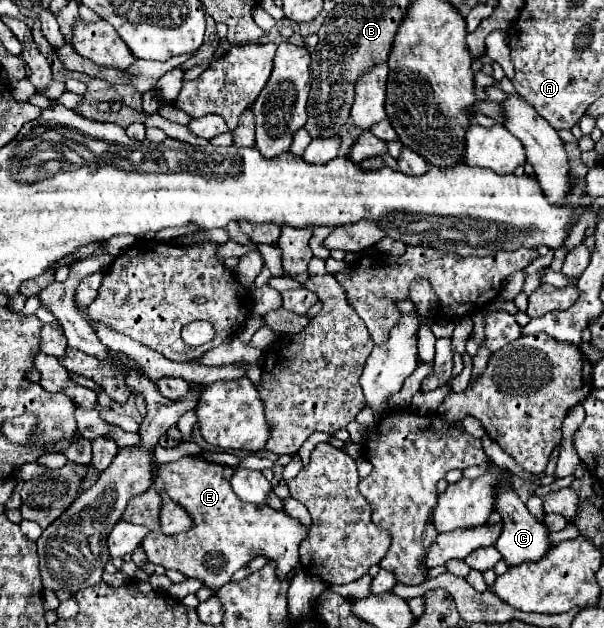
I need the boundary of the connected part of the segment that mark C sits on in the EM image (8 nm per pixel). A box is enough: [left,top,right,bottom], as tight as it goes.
[463,458,551,566]

